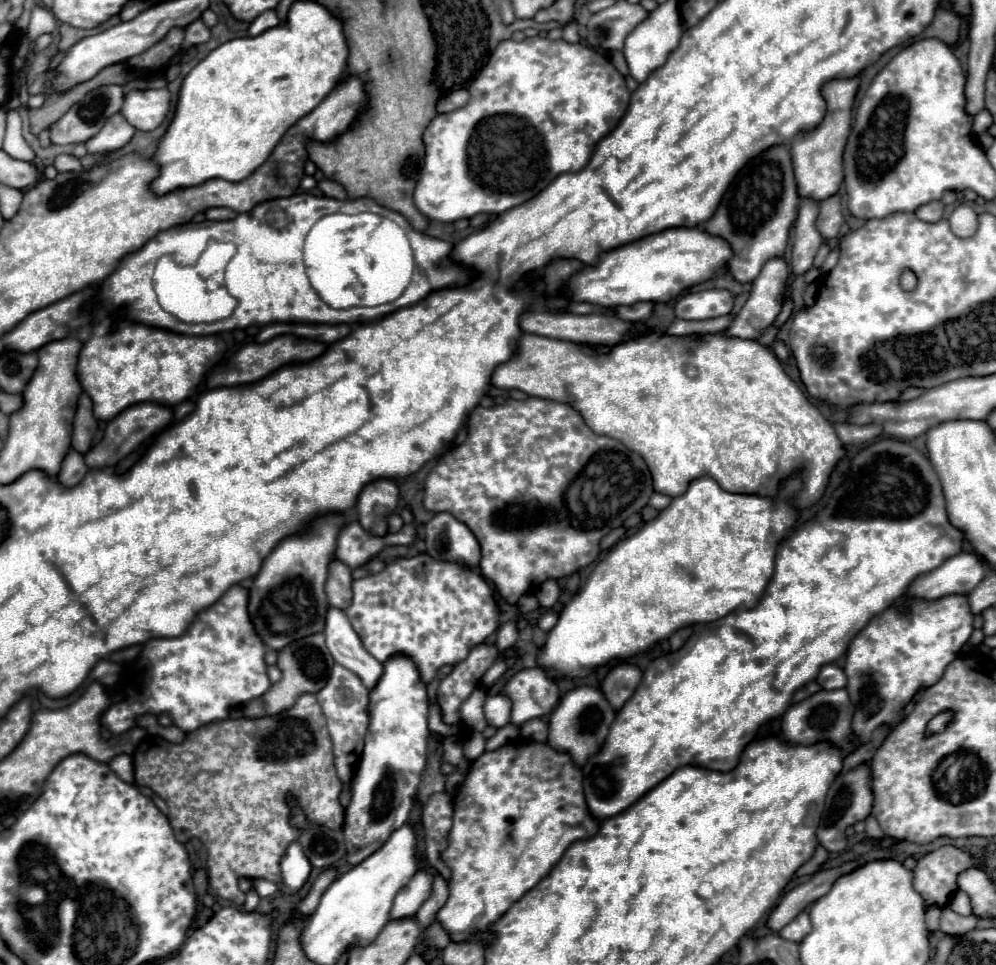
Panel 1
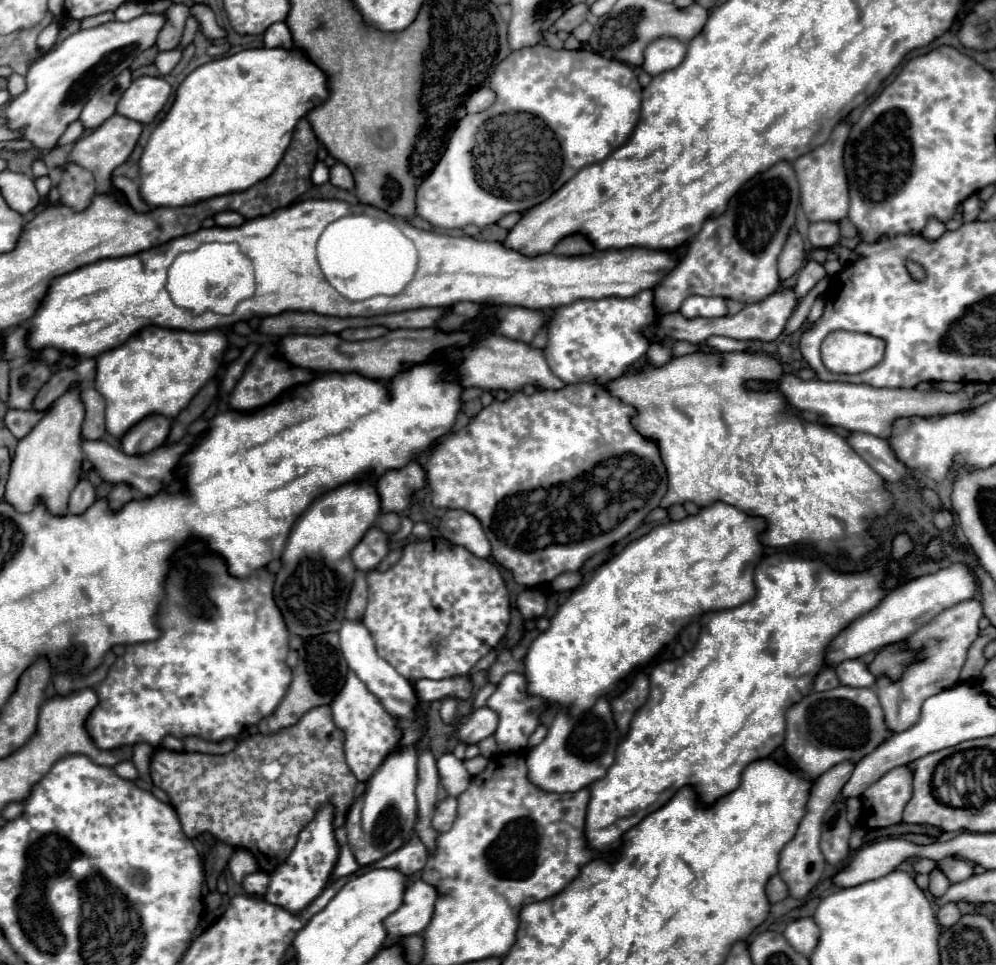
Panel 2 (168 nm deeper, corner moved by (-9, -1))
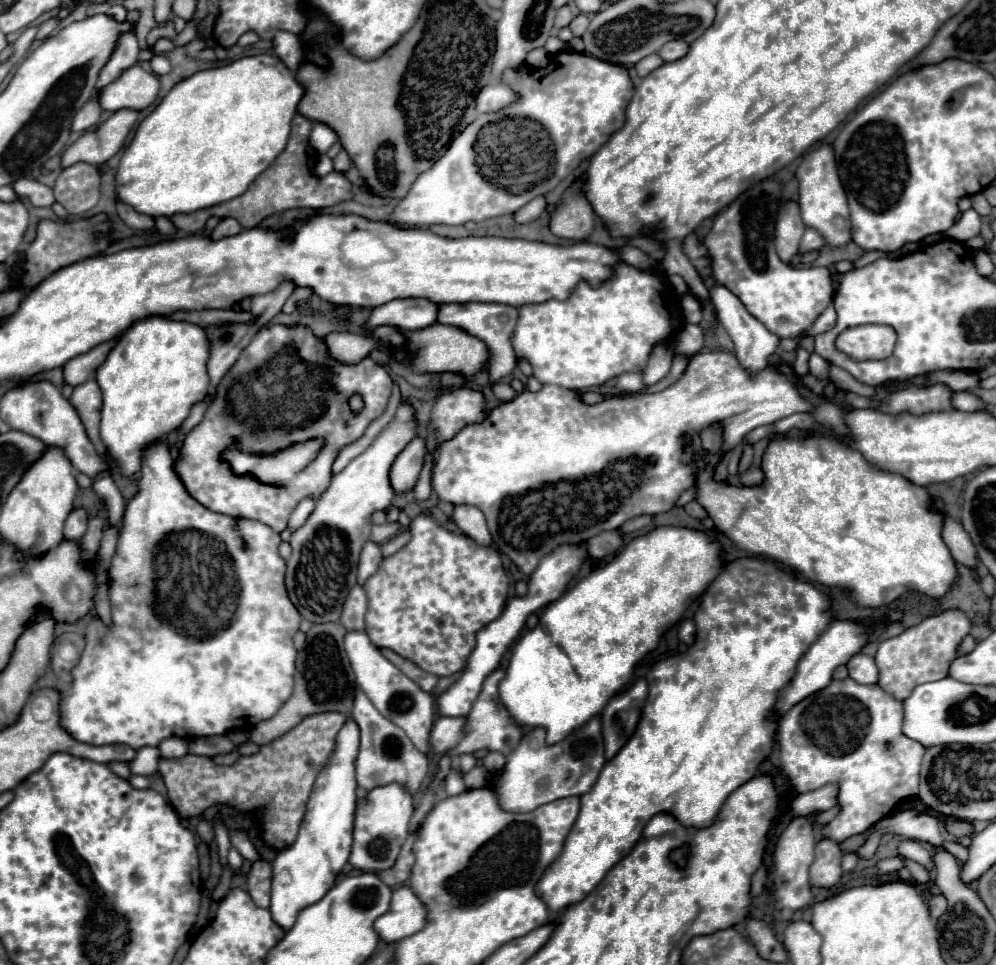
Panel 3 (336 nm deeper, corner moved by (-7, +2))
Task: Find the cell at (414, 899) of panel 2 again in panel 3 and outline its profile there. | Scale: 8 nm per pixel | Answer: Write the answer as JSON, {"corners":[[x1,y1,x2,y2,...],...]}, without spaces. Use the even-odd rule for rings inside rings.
{"corners":[[401,886,393,892,391,908,387,914,375,920,375,930,385,942,399,942,425,926,425,904,413,896,409,886]]}

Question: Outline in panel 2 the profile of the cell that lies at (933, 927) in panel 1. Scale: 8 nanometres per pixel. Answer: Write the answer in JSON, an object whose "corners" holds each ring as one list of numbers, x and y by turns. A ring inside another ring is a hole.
{"corners":[[937,867,933,871,929,871,929,893,943,895,949,885,951,885,951,881,945,877,943,871,939,871]]}

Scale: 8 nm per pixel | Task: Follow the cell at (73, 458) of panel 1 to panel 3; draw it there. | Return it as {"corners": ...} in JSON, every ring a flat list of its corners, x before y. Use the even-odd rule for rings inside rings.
{"corners":[[73,508,65,522,65,538,69,540,81,540,87,530,87,510,85,508]]}

